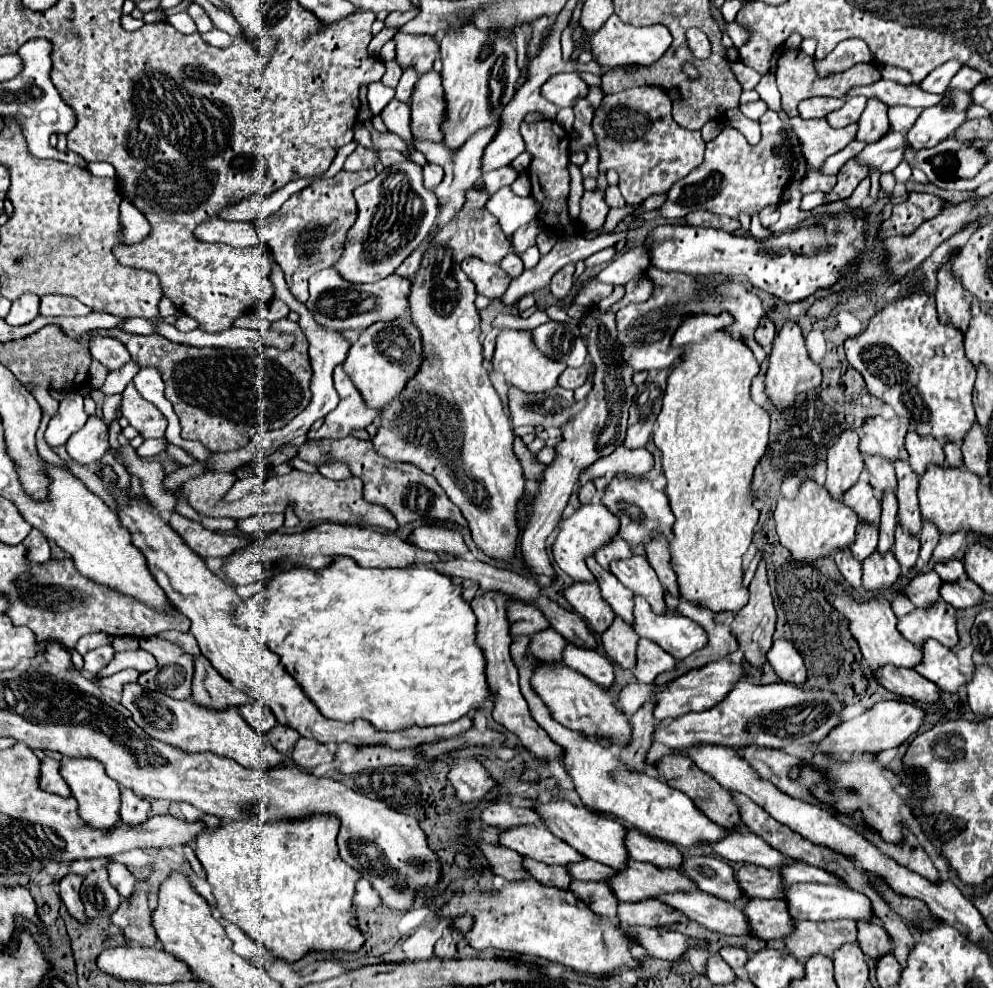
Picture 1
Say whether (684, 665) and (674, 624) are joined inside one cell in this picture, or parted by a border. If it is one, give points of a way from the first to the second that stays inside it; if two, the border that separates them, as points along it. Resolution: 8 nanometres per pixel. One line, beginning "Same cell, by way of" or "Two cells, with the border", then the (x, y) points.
Two cells, with the border (677, 614), (689, 617), (696, 621), (696, 623), (699, 623), (708, 636), (707, 645), (703, 649), (677, 662)

